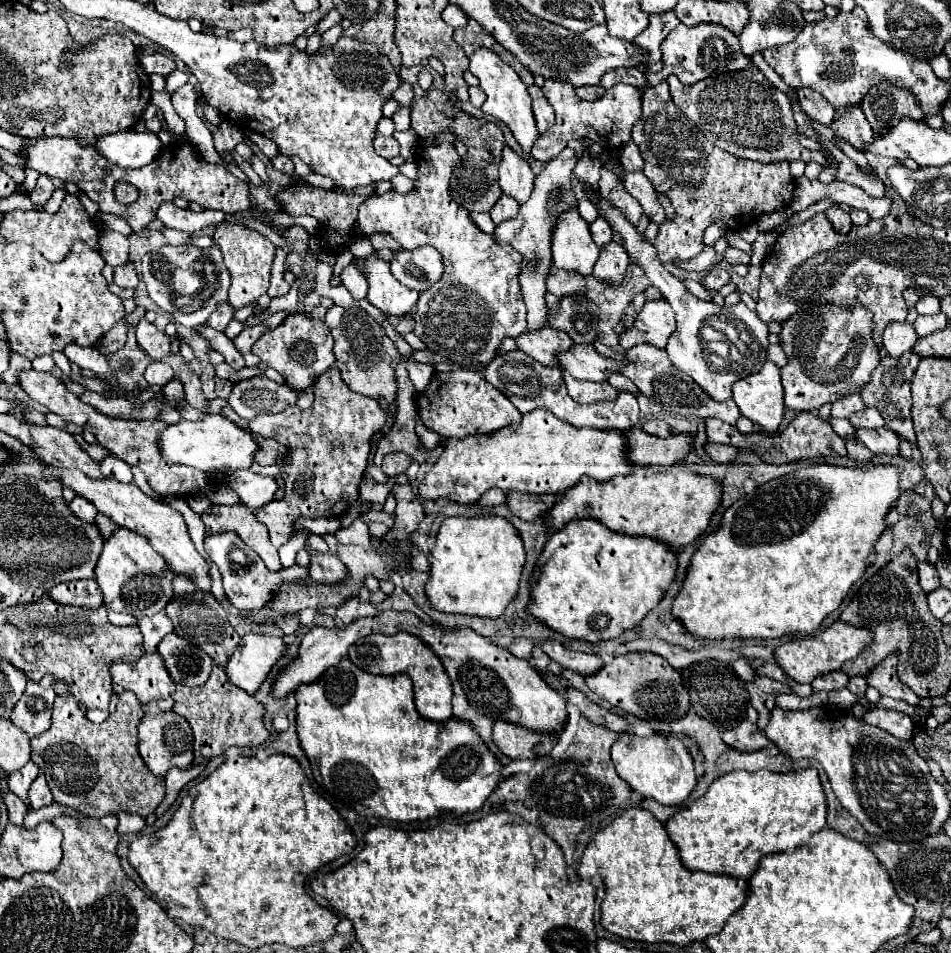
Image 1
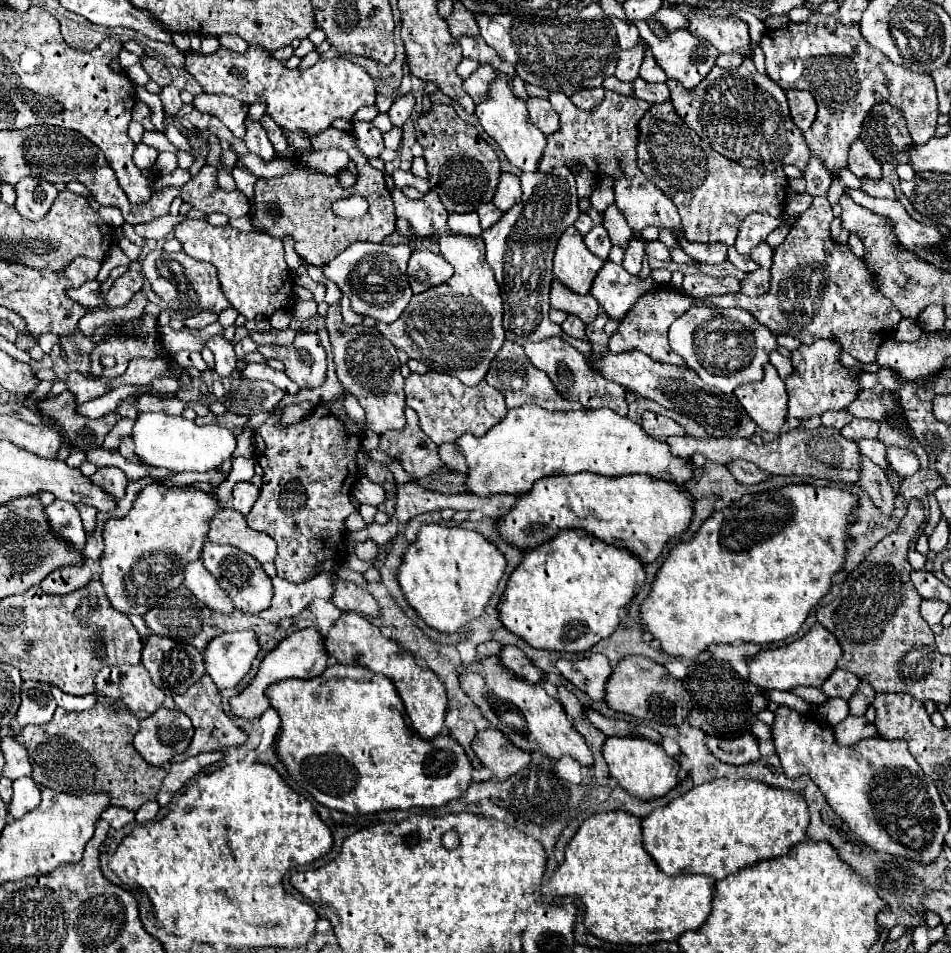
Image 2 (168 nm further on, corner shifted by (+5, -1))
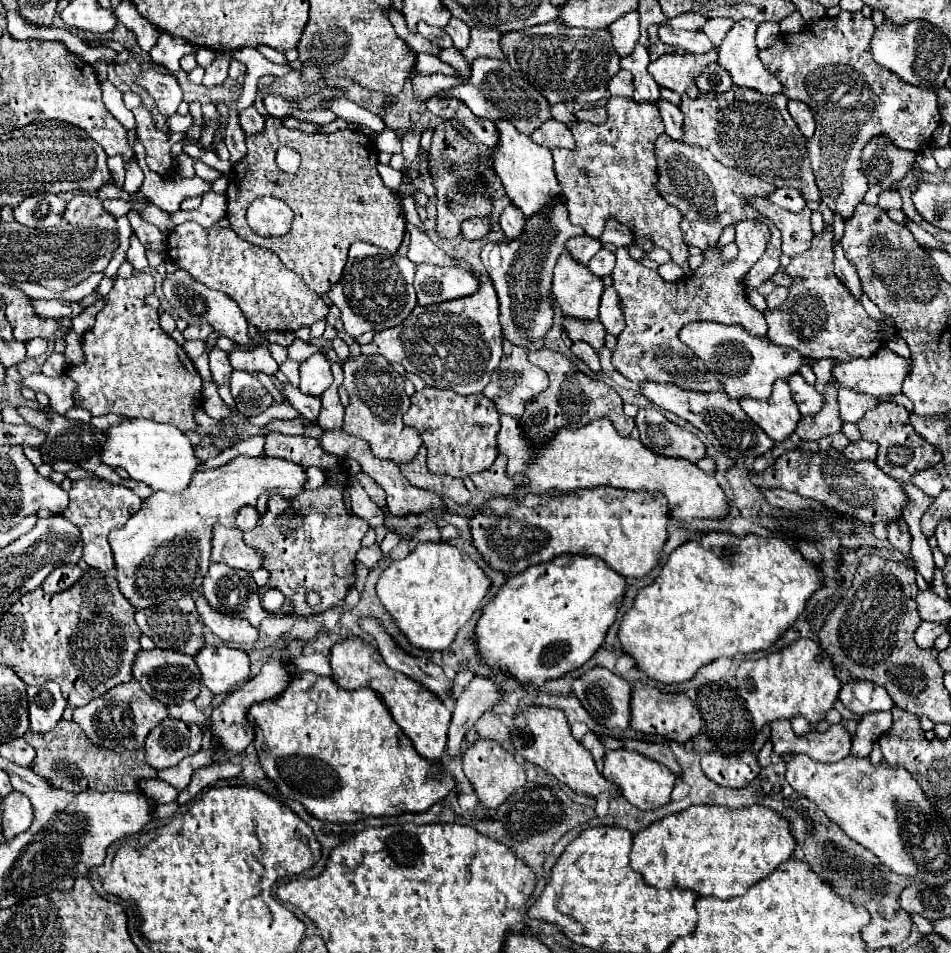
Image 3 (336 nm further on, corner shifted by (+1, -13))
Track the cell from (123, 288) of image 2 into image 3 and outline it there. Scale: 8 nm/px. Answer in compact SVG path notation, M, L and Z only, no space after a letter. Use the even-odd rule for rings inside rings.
M134 273L128 279L116 279L112 291L106 295L106 307L98 313L96 325L82 337L86 361L78 367L68 367L66 375L78 383L74 393L76 407L90 411L94 417L118 413L126 417L144 417L178 427L180 431L194 431L194 407L200 405L202 377L194 369L184 349L162 331L158 311L144 303L144 297L154 293L154 277L150 273Z

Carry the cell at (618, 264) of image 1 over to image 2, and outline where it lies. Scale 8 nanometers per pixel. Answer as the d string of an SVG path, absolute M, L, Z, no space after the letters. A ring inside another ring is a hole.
M606 261L604 267L600 269L598 277L596 277L594 283L592 283L590 295L600 303L600 307L608 313L610 319L622 319L622 317L628 313L628 309L630 309L630 307L632 307L648 289L652 289L654 285L656 285L656 283L652 281L652 277L642 279L642 277L630 275L622 265L616 265L616 263Z

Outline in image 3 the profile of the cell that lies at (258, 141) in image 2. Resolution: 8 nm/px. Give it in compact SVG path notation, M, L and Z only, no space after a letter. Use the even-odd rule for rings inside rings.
M248 107L248 109L240 115L240 123L242 123L244 133L248 133L248 135L258 135L258 133L264 131L266 119L264 119L254 107Z

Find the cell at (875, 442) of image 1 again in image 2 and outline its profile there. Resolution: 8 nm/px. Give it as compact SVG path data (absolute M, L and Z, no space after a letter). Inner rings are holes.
M888 447L886 457L892 465L894 471L900 477L910 477L920 469L918 457L910 449L900 449L900 447Z

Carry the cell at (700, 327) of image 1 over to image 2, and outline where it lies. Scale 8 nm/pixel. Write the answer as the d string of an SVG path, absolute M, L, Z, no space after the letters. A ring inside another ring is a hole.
M692 307L670 325L670 347L686 359L688 369L696 371L706 385L730 395L736 387L762 379L764 363L776 351L778 341L768 327L756 323L742 309Z

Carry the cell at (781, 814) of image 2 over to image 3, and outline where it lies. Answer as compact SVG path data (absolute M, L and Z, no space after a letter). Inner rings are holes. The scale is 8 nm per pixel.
M690 805L688 809L668 815L650 827L634 835L634 847L630 865L642 873L644 881L656 889L692 889L700 895L712 895L718 899L738 897L748 891L750 885L764 879L780 863L788 861L794 853L796 841L790 833L790 823L762 805L750 805L742 809L730 809L724 805Z

